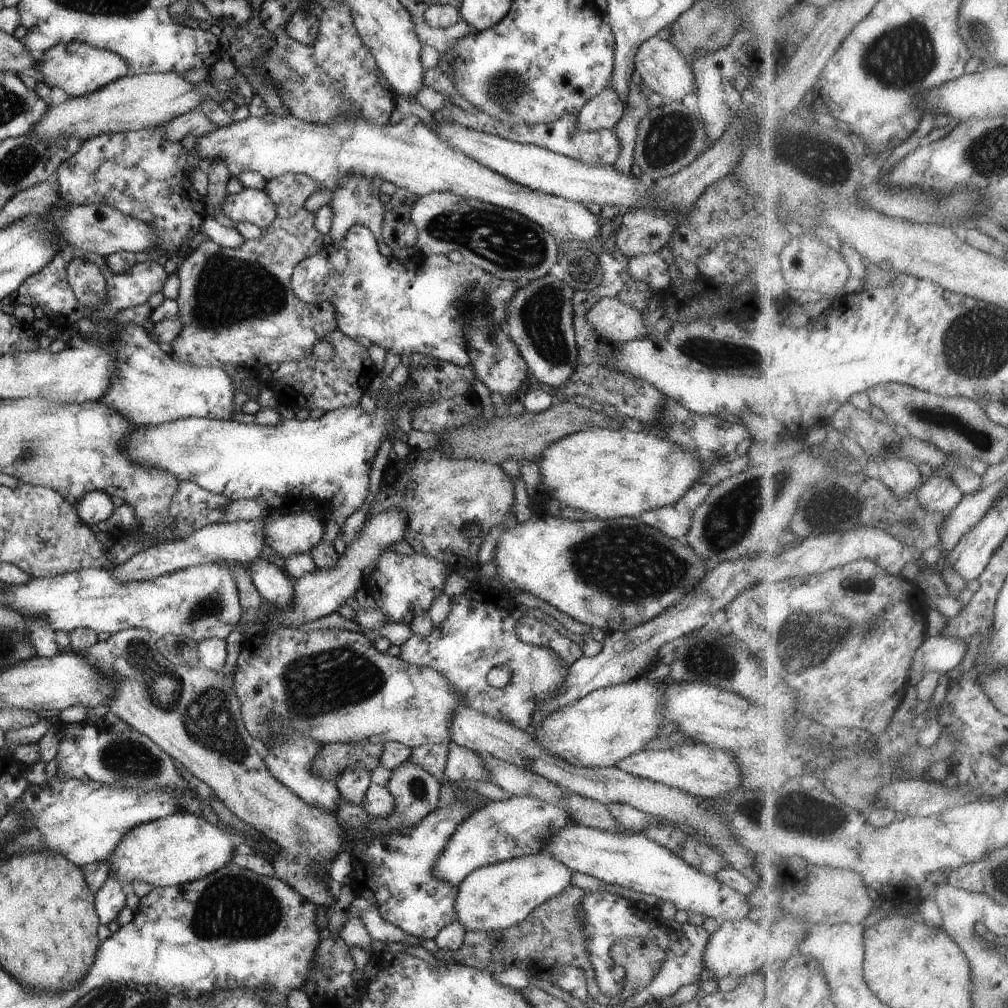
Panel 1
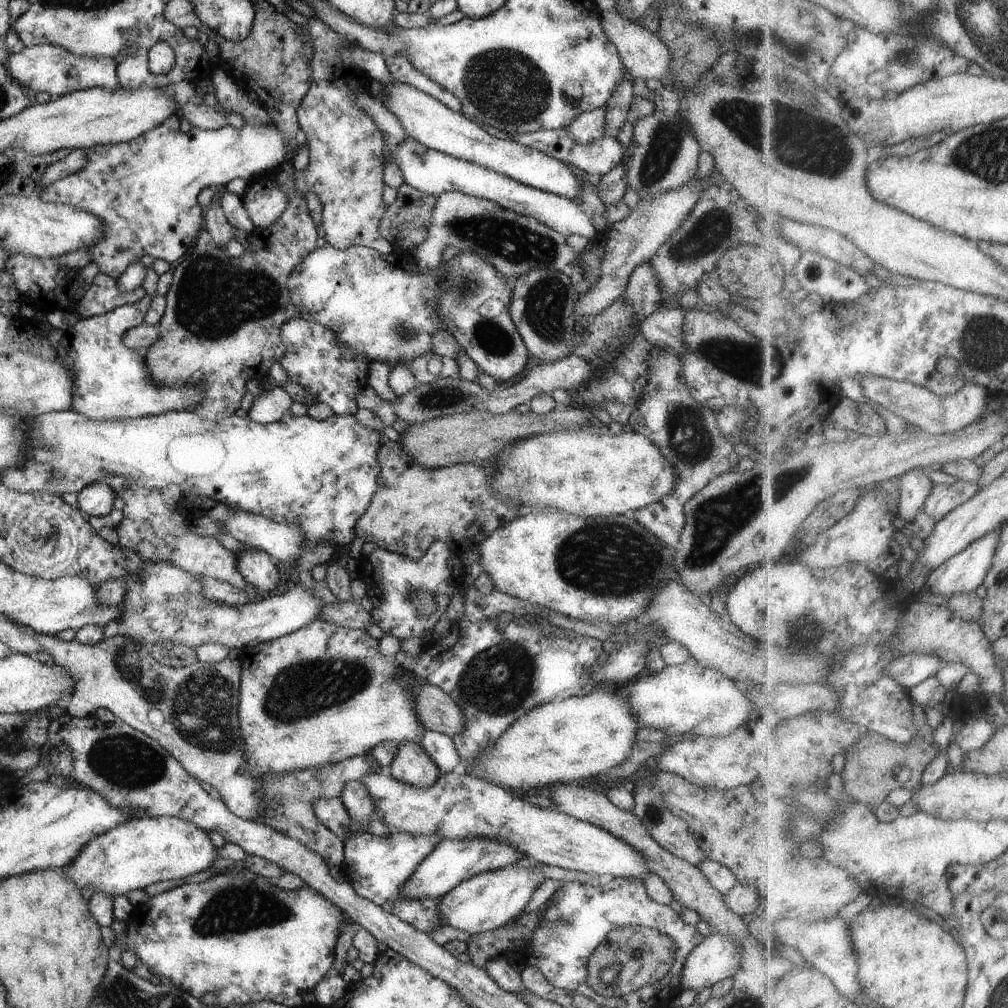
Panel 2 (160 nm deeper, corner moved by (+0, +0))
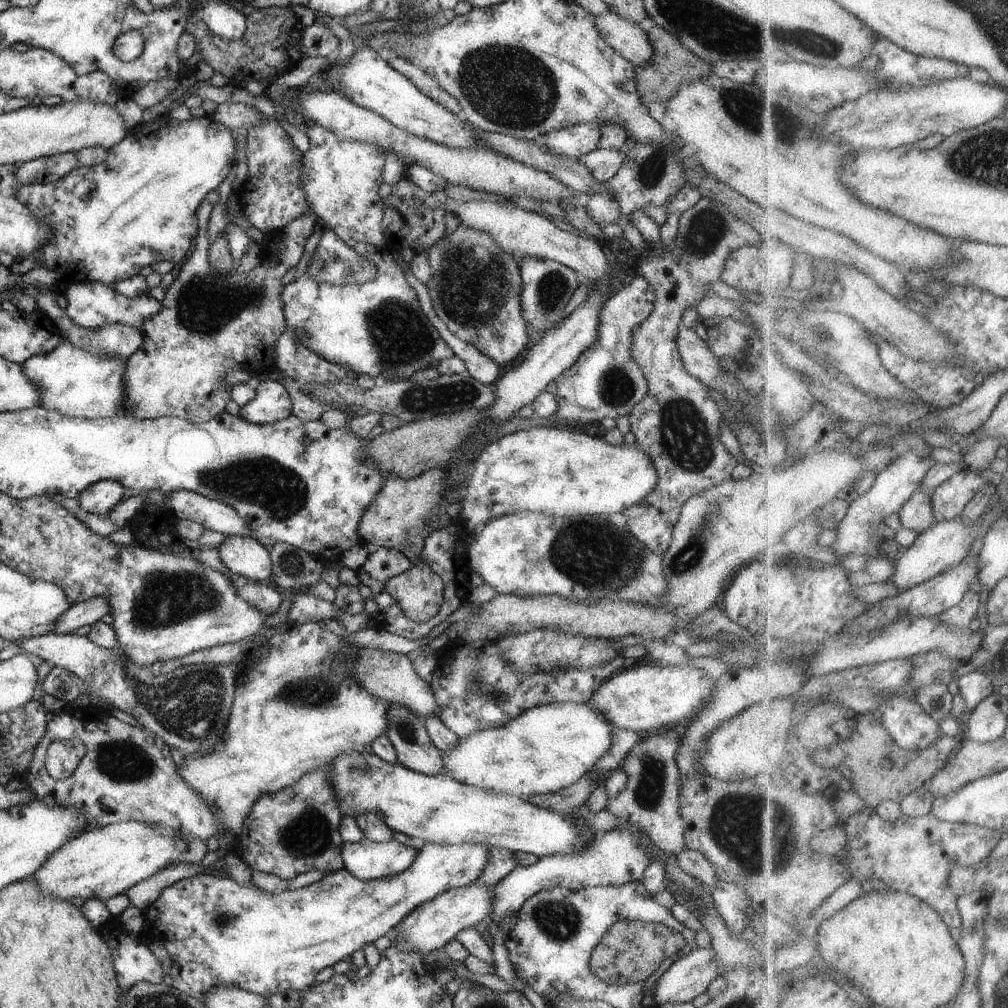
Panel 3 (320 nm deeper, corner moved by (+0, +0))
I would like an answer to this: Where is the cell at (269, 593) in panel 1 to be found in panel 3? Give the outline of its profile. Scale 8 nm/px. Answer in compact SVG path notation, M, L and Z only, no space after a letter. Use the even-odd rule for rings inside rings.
M230 535L217 549L228 572L236 575L241 582L268 582L271 574L269 549L255 538Z

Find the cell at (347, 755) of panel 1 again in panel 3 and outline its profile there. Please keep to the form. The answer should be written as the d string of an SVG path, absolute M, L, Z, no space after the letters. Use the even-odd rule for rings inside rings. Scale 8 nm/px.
M323 768L301 776L292 786L256 799L241 830L239 856L251 871L292 880L304 873L331 873L344 869L339 826L343 815Z

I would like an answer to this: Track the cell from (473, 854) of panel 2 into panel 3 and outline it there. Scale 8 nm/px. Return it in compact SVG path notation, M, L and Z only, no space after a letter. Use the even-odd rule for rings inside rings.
M425 843L420 848L414 862L403 870L401 873L392 875L391 877L362 880L356 878L351 872L346 869L337 870L331 873L325 873L323 877L316 878L314 883L308 886L297 889L286 889L280 894L270 894L266 891L260 890L253 886L244 886L234 879L215 877L214 875L194 875L190 878L185 878L171 884L169 887L161 890L160 896L146 909L148 918L146 919L146 926L154 932L157 930L159 940L161 940L171 956L171 962L180 966L180 976L182 980L190 986L194 992L203 994L212 987L228 987L239 988L251 993L259 994L266 998L274 993L284 992L285 990L302 990L316 984L320 978L327 975L331 967L339 960L349 959L352 952L355 950L364 950L367 944L373 944L378 938L390 934L391 930L408 914L411 913L417 906L423 902L436 898L439 894L445 893L450 889L456 887L465 887L474 882L482 871L488 860L489 854L488 846L482 843L476 844L461 844L461 845L439 845L436 843Z

